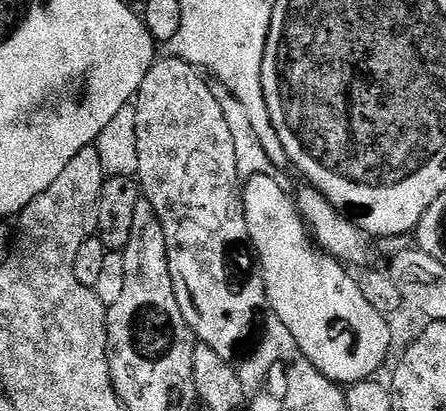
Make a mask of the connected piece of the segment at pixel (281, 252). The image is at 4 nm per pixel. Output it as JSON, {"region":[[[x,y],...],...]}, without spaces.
{"region":[[[272,173],[254,175],[247,178],[242,185],[244,214],[246,227],[250,231],[254,256],[260,263],[264,273],[267,308],[273,309],[275,320],[286,323],[290,335],[298,343],[302,355],[314,363],[314,367],[322,374],[335,381],[341,387],[356,384],[375,378],[376,373],[384,365],[388,352],[392,349],[392,329],[388,326],[389,318],[379,313],[366,303],[365,296],[359,290],[355,276],[348,274],[343,264],[336,258],[328,256],[312,240],[308,226],[305,225],[300,211],[296,207],[293,194],[287,193]]]}

